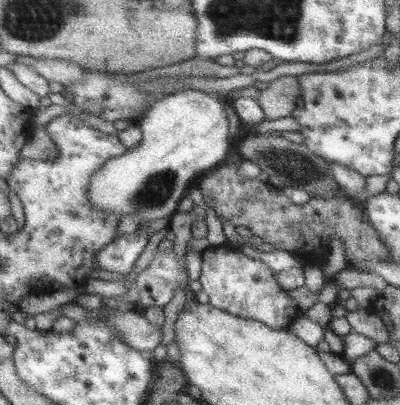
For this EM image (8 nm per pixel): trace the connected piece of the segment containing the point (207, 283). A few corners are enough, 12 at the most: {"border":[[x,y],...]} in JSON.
{"border":[[229,244],[201,252],[201,298],[285,329],[298,304]]}

